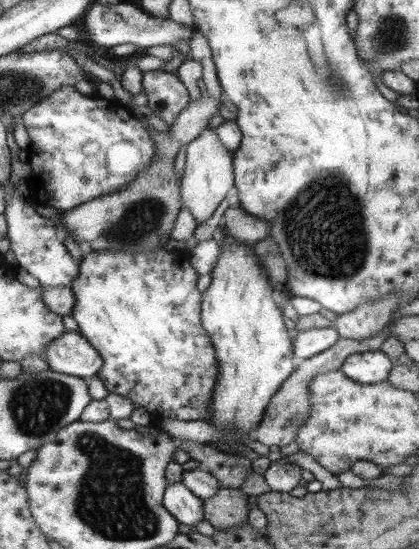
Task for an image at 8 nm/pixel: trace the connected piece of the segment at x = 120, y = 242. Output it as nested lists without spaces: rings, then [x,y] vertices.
[[[203,93],[199,100],[191,100],[189,106],[177,116],[175,123],[171,124],[167,131],[160,132],[154,129],[153,126],[145,122],[145,118],[138,110],[132,110],[130,115],[138,119],[151,138],[156,144],[154,159],[148,167],[145,167],[131,182],[126,184],[120,191],[106,194],[89,202],[84,202],[71,210],[64,211],[62,217],[53,218],[54,222],[62,222],[71,238],[77,242],[85,251],[115,251],[131,254],[143,253],[151,254],[153,251],[160,248],[159,240],[165,236],[169,236],[175,226],[175,219],[178,217],[179,211],[184,208],[184,204],[180,195],[180,178],[175,175],[174,161],[175,157],[182,146],[195,140],[200,135],[203,129],[210,126],[209,119],[213,119],[219,114],[221,102],[213,100],[213,97]]]

